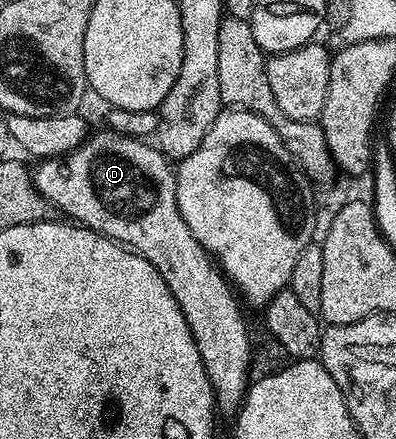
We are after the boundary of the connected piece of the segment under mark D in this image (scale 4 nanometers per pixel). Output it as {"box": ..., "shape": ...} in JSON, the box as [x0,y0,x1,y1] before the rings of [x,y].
{"box":[34,130,252,418],"shape":[[[111,130],[103,131],[93,131],[83,144],[65,156],[39,161],[35,165],[37,168],[34,168],[36,189],[51,200],[53,209],[60,211],[61,208],[69,221],[89,228],[91,232],[109,236],[125,248],[131,248],[146,258],[154,270],[158,270],[162,282],[166,282],[170,294],[174,294],[174,302],[178,302],[182,318],[186,318],[190,326],[194,346],[198,346],[202,366],[212,387],[215,411],[219,415],[221,412],[224,416],[235,418],[240,414],[244,396],[250,387],[248,376],[252,363],[252,340],[248,336],[248,324],[240,313],[241,301],[234,295],[229,281],[208,251],[200,245],[198,238],[194,238],[194,234],[190,234],[190,226],[186,226],[178,210],[176,173],[169,158],[158,147],[144,140],[135,140],[132,136],[123,136]]]}

